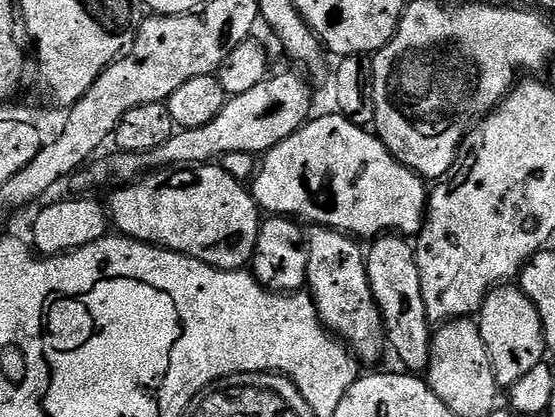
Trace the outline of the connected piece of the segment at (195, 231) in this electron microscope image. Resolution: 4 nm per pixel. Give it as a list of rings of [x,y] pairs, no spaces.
[[[192,165],[153,171],[136,182],[115,189],[109,202],[109,219],[114,230],[128,239],[165,247],[222,271],[242,271],[255,256],[261,208],[250,190],[222,165]]]

